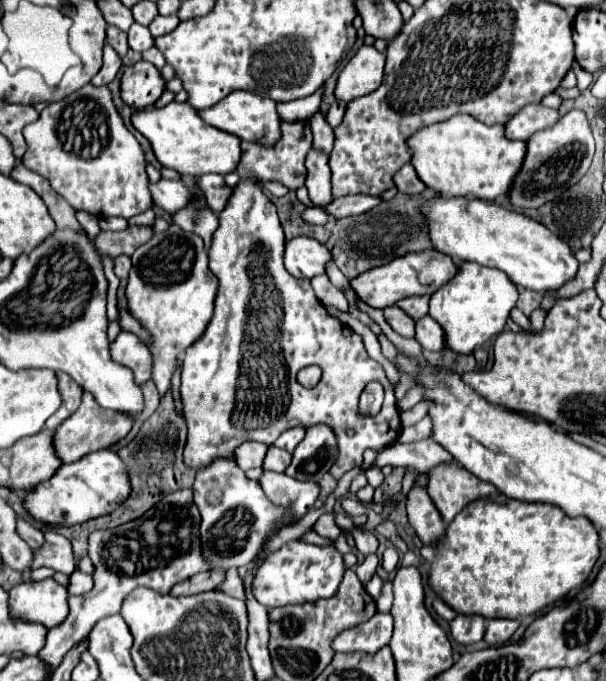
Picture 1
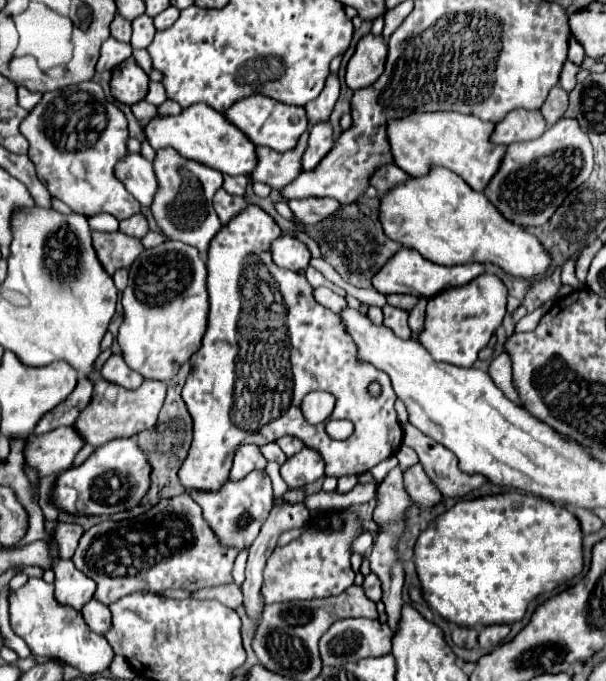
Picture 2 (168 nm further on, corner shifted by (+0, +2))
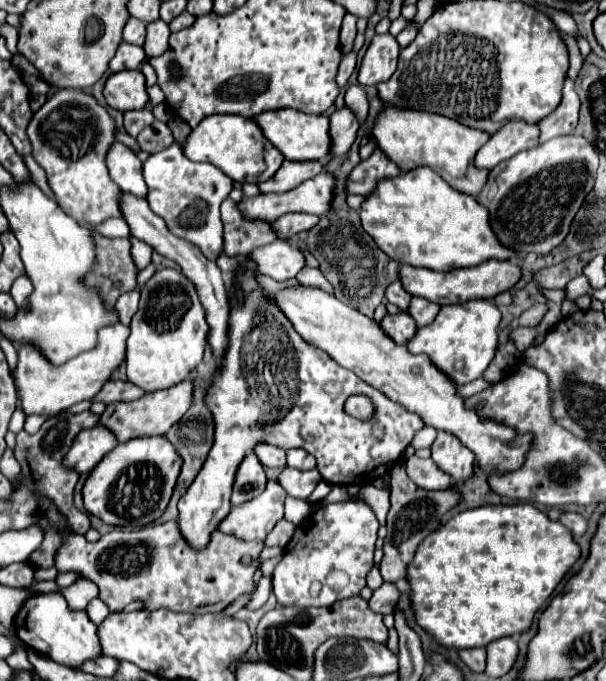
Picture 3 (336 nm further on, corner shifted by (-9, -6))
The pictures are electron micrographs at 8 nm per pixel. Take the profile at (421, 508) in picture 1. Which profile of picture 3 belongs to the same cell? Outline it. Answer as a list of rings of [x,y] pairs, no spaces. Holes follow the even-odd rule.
[[[410,456],[406,462],[406,474],[412,482],[416,482],[420,488],[426,490],[442,490],[452,484],[452,478],[442,472],[434,460],[424,460],[418,456]]]

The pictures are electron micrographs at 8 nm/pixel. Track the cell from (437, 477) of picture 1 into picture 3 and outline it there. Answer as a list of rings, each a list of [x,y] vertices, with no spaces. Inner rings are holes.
[[[438,432],[438,438],[432,446],[432,460],[440,470],[450,474],[456,484],[460,484],[472,474],[474,452],[470,452],[456,436]]]

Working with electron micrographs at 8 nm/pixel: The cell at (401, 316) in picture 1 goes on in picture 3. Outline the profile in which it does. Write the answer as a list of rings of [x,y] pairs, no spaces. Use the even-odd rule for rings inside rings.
[[[408,312],[404,314],[386,314],[380,322],[380,328],[384,328],[384,334],[388,334],[396,344],[406,344],[408,338],[414,336],[416,324]]]

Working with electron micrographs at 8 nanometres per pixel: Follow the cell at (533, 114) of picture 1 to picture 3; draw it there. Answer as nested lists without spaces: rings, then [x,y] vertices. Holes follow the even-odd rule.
[[[522,120],[506,122],[490,140],[478,150],[474,158],[474,166],[480,170],[492,170],[496,164],[512,158],[522,150],[530,150],[538,146],[538,126],[526,124]]]

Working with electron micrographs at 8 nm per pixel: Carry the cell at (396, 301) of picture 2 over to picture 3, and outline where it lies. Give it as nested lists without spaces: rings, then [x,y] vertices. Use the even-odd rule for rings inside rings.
[[[394,280],[394,282],[386,288],[386,300],[392,302],[392,304],[396,304],[396,306],[402,308],[402,310],[408,310],[410,298],[412,298],[412,296],[402,288],[400,280]]]

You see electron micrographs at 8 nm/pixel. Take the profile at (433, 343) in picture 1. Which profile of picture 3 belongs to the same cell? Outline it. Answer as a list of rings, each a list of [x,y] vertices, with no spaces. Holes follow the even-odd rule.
[[[414,296],[414,298],[412,298],[412,304],[408,306],[408,314],[416,320],[416,326],[418,326],[418,328],[430,324],[430,322],[436,318],[438,310],[440,310],[438,304],[428,302],[428,300],[424,300],[424,298],[418,298],[418,296]]]

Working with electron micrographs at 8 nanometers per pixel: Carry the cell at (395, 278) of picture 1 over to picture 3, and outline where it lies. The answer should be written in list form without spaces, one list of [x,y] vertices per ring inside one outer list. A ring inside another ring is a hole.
[[[486,260],[484,264],[472,268],[456,268],[454,272],[434,272],[414,266],[400,268],[400,280],[404,284],[404,290],[408,290],[412,296],[420,296],[436,304],[462,304],[476,298],[494,298],[496,294],[514,288],[520,276],[520,266],[512,260]]]

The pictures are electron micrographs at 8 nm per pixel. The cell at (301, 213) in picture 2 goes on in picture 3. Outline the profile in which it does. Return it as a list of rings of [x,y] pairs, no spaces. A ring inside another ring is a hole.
[[[284,214],[280,216],[280,220],[272,222],[272,228],[276,228],[276,234],[280,236],[280,240],[288,242],[292,240],[292,236],[300,234],[302,230],[316,226],[316,222],[318,222],[318,216],[312,216],[312,214]]]

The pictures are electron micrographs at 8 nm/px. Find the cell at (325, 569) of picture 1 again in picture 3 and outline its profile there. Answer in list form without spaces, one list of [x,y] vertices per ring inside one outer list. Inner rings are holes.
[[[364,500],[318,506],[300,526],[296,526],[292,540],[284,548],[284,558],[274,570],[272,586],[278,598],[278,604],[298,606],[298,608],[332,606],[336,600],[360,594],[360,590],[366,586],[366,574],[374,566],[374,546],[378,538],[378,528],[380,528],[380,522]]]

